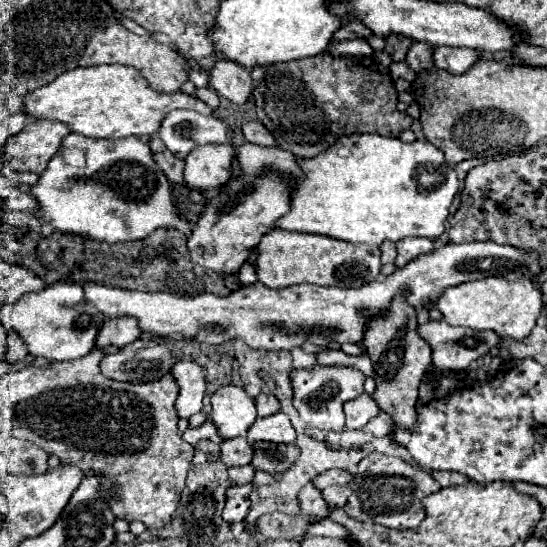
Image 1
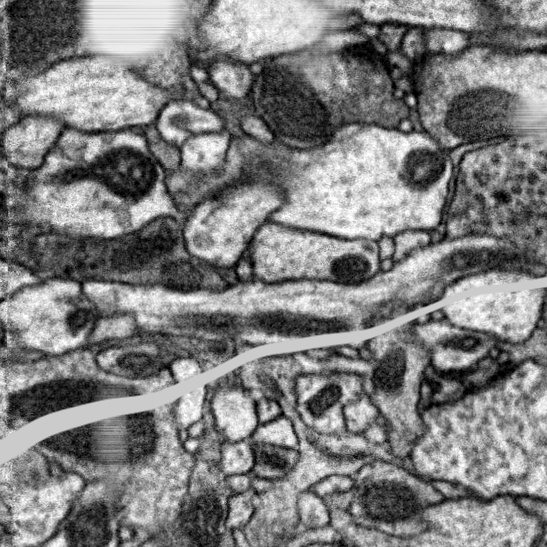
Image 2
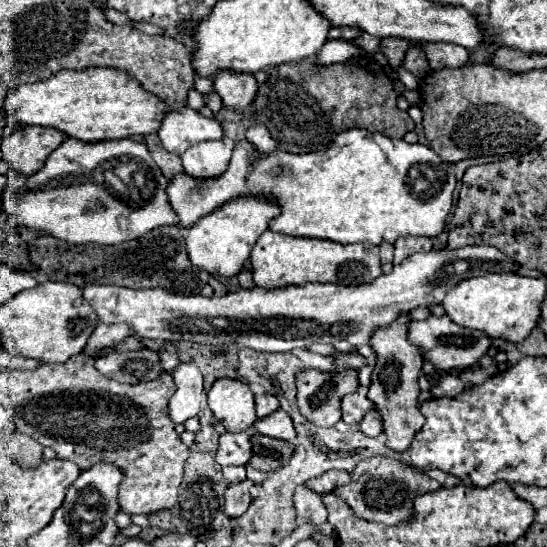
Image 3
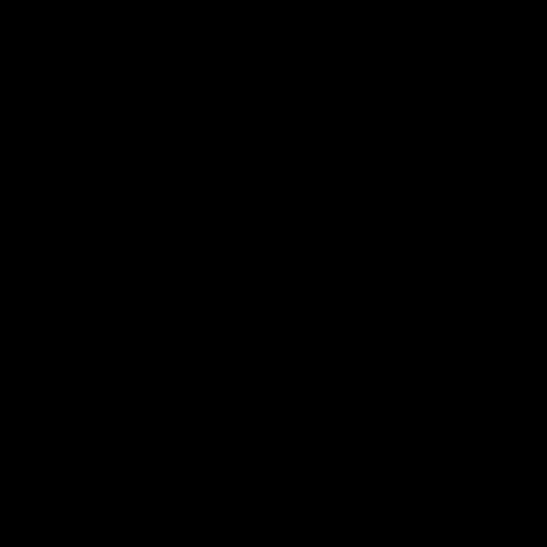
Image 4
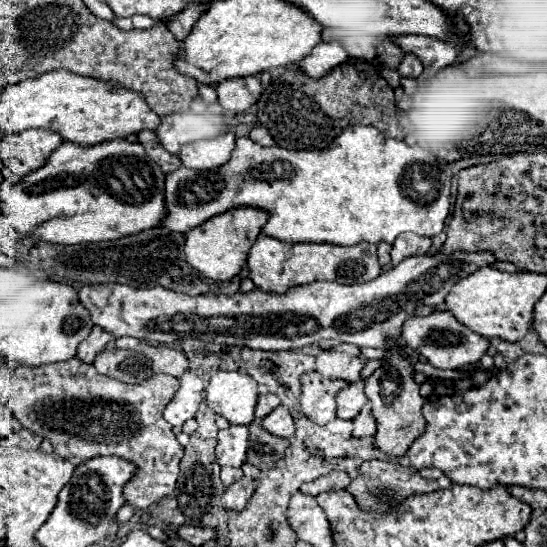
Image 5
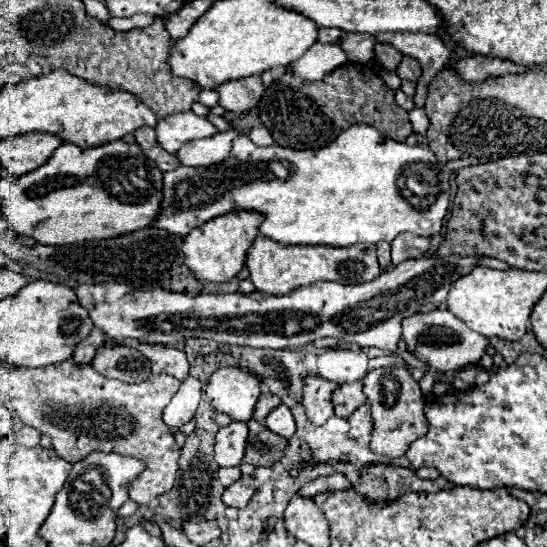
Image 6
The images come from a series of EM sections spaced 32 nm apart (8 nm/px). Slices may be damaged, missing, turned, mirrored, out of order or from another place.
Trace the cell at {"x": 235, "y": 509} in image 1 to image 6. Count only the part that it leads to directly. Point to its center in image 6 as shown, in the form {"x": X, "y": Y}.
{"x": 239, "y": 493}

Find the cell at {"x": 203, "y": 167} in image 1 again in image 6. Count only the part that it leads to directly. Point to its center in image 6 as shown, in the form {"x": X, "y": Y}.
{"x": 208, "y": 152}

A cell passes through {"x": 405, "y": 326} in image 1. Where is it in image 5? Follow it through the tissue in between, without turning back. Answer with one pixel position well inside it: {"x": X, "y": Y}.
{"x": 396, "y": 400}

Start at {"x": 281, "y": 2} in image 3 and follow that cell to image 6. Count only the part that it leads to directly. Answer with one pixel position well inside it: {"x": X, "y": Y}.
{"x": 243, "y": 36}

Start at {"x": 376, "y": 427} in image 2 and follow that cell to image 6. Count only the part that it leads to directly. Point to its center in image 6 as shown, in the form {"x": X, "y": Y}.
{"x": 360, "y": 421}

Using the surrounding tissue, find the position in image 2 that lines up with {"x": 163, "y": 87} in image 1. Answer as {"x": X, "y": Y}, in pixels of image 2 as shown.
{"x": 160, "y": 79}

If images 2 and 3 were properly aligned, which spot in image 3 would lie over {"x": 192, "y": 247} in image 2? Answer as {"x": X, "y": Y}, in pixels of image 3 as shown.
{"x": 195, "y": 256}

